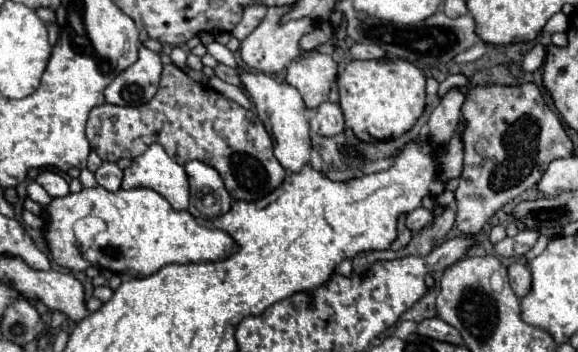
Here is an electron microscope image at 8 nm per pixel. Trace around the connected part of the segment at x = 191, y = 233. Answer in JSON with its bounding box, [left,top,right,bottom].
[40,186,236,276]

